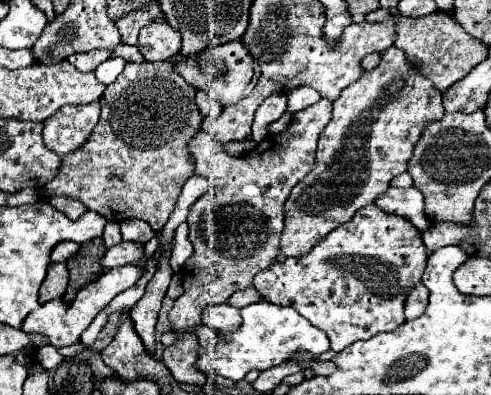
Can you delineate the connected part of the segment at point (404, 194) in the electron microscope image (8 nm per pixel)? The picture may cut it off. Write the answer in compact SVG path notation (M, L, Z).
M389 187L381 195L381 199L377 199L375 205L379 209L383 207L383 211L387 211L387 213L401 215L403 219L410 221L420 232L424 232L431 225L424 212L424 197L415 187L409 187L409 189Z

